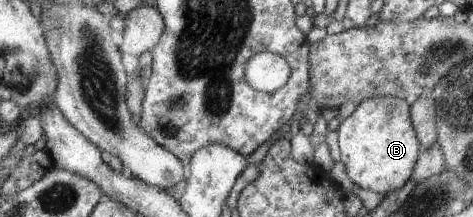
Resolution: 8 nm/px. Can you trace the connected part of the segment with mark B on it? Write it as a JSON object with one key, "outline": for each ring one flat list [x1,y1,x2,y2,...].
{"outline":[[392,96,365,100,340,123,337,132,342,150,341,161,351,181,360,188,385,196,401,190,413,177,422,145,408,100]]}

